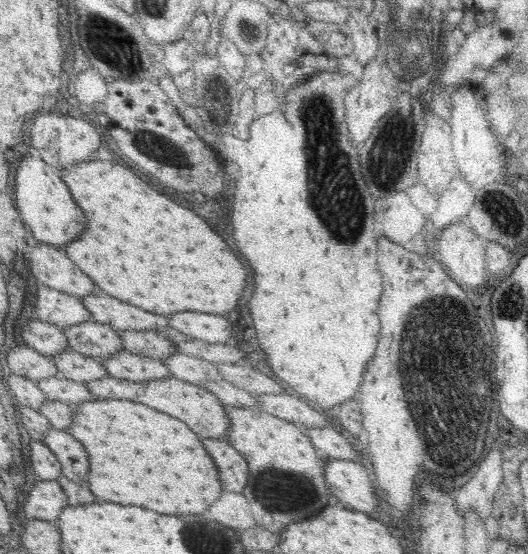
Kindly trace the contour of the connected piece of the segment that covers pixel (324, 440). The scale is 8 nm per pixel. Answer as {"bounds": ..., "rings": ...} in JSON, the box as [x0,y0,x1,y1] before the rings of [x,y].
{"bounds":[311,428,365,462],"rings":[[[329,428],[311,432],[311,441],[327,458],[364,462],[365,457],[341,433]]]}

